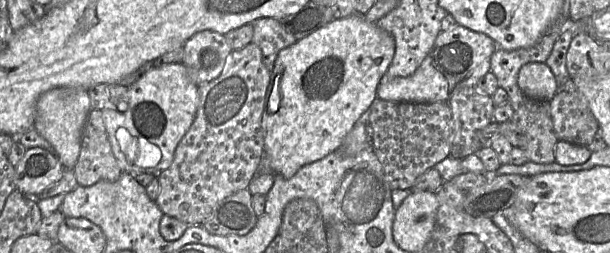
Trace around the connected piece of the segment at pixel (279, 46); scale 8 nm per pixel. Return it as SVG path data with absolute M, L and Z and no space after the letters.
M261 18L251 24L254 29L252 43L260 48L263 63L271 72L279 52L297 40L277 19Z

